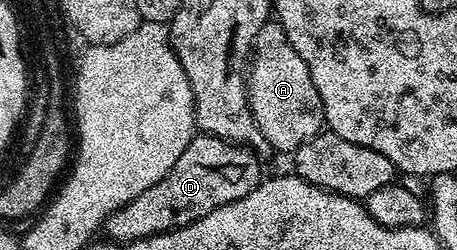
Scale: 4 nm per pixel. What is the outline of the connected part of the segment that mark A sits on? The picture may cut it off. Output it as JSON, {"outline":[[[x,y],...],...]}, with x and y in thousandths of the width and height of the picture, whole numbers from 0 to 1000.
{"outline":[[[606,84],[580,88],[556,168],[551,244],[543,264],[538,380],[556,488],[593,604],[639,608],[656,592],[656,576],[683,560],[683,544],[707,532],[713,468],[700,368],[691,368],[683,304],[674,304],[674,256],[665,256],[648,192],[630,176],[630,144]]]}

